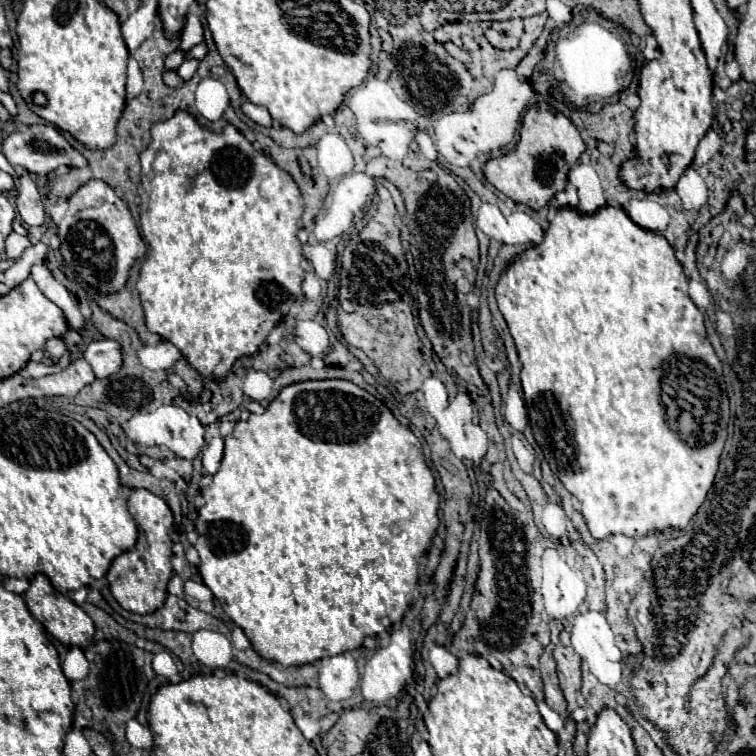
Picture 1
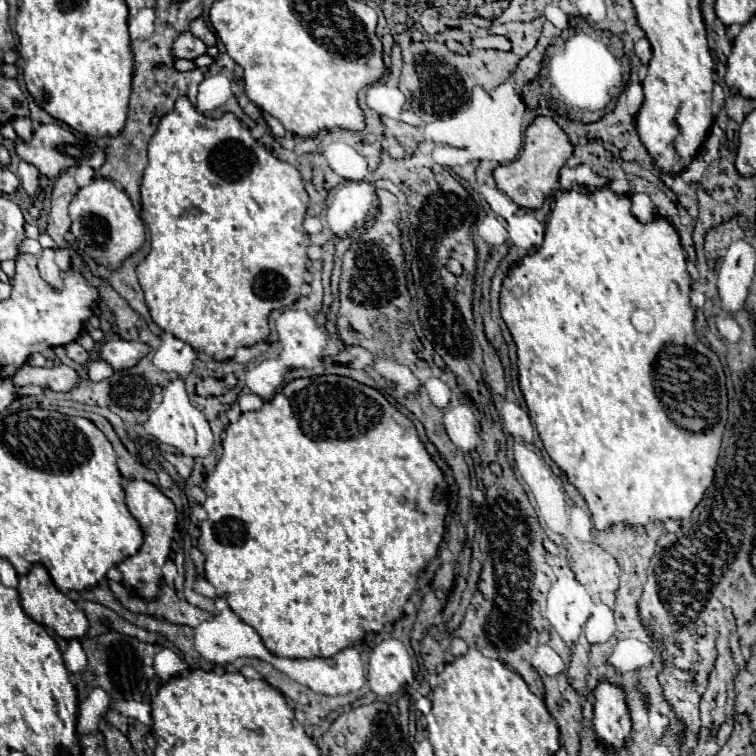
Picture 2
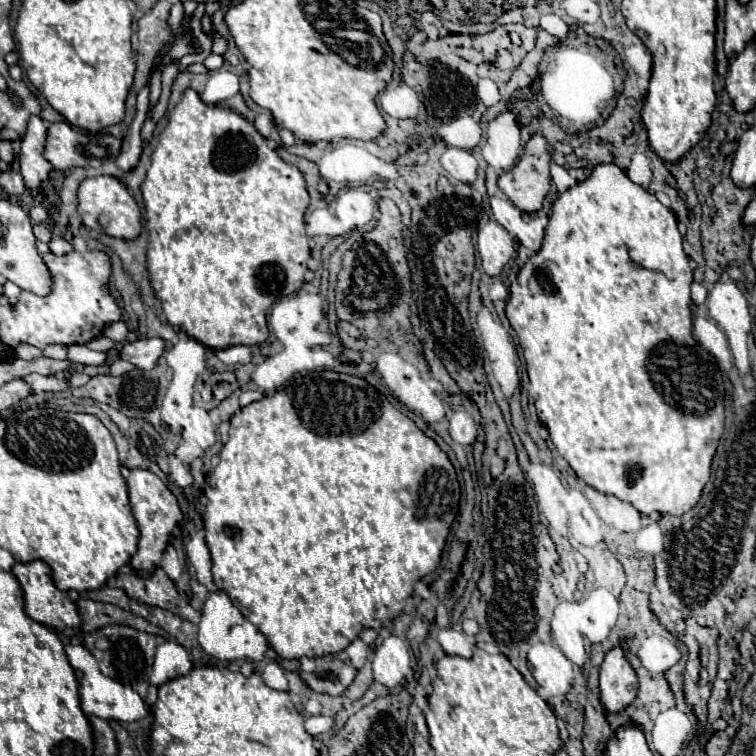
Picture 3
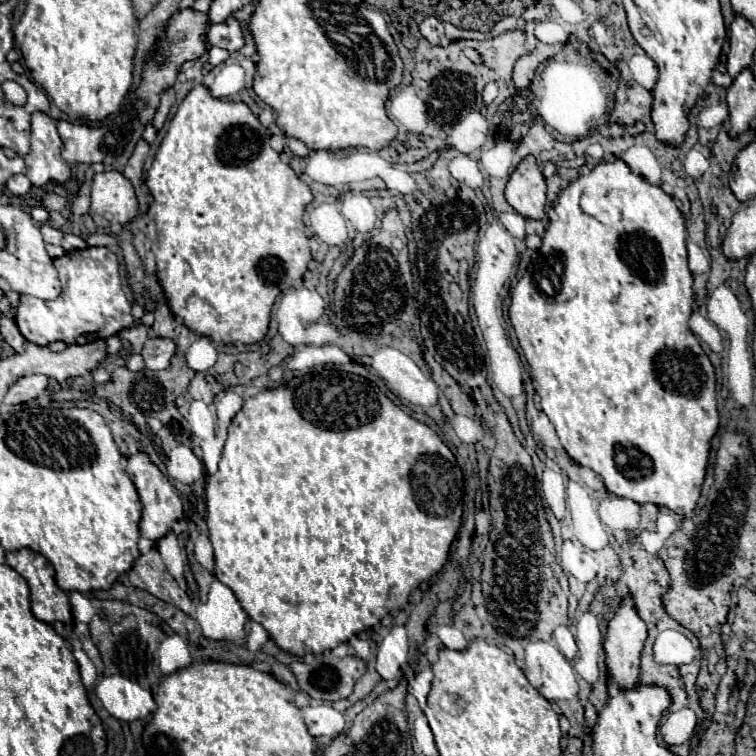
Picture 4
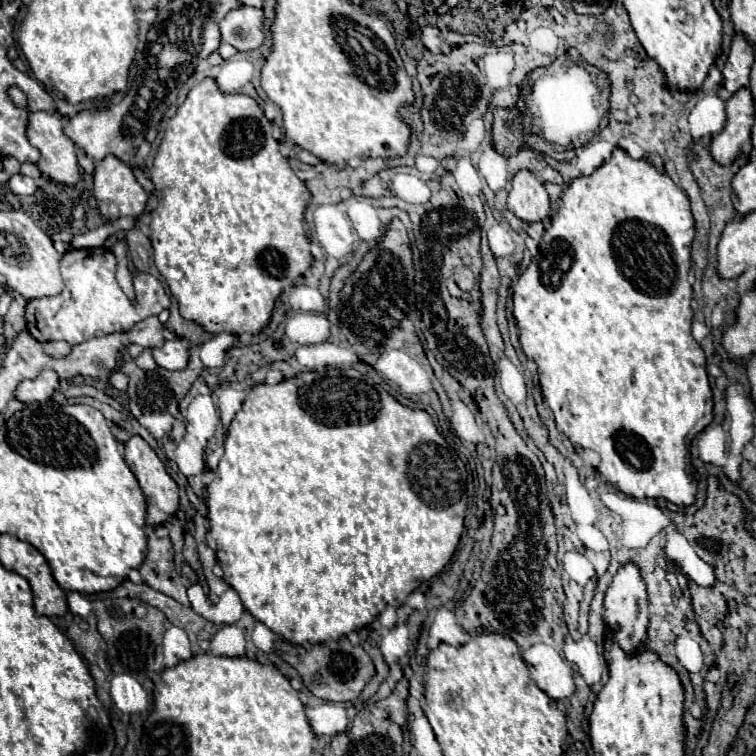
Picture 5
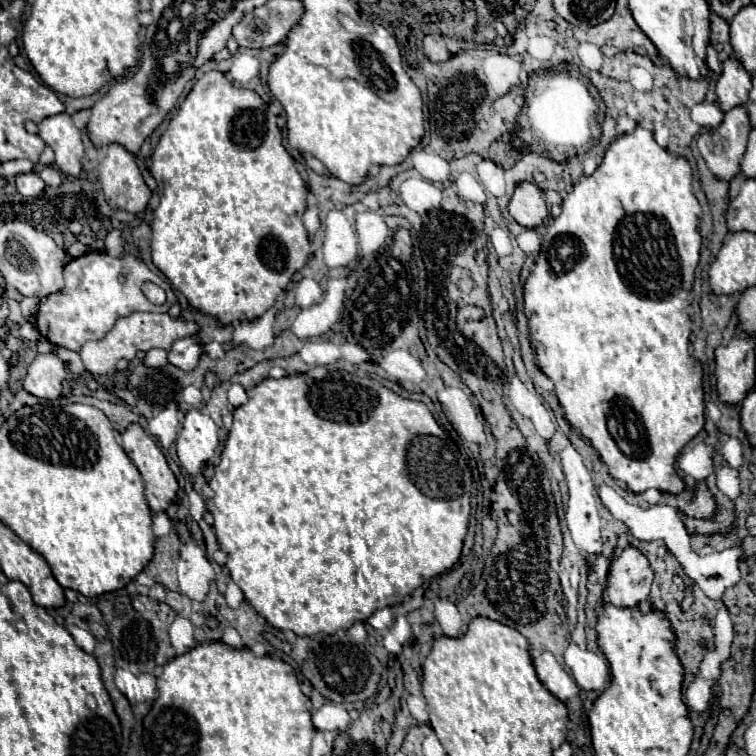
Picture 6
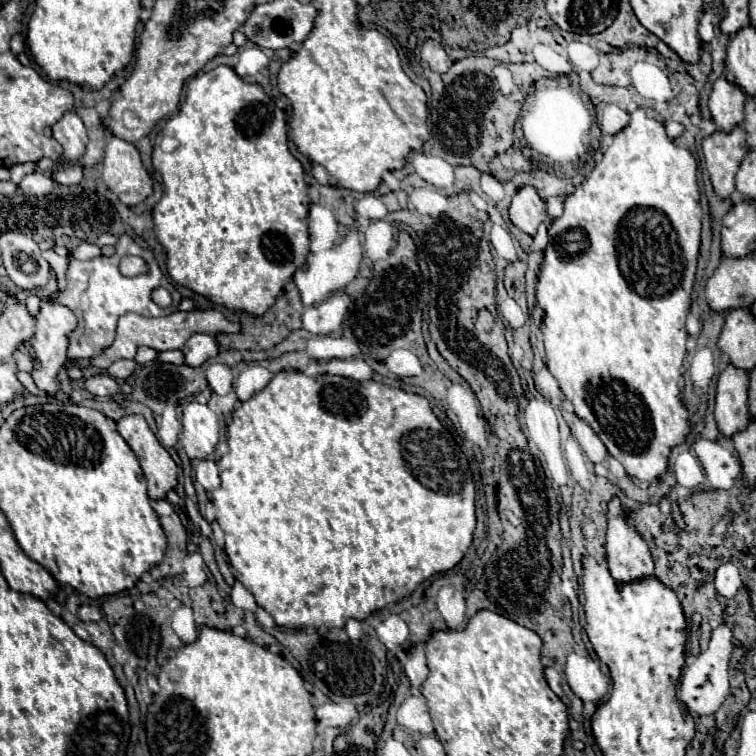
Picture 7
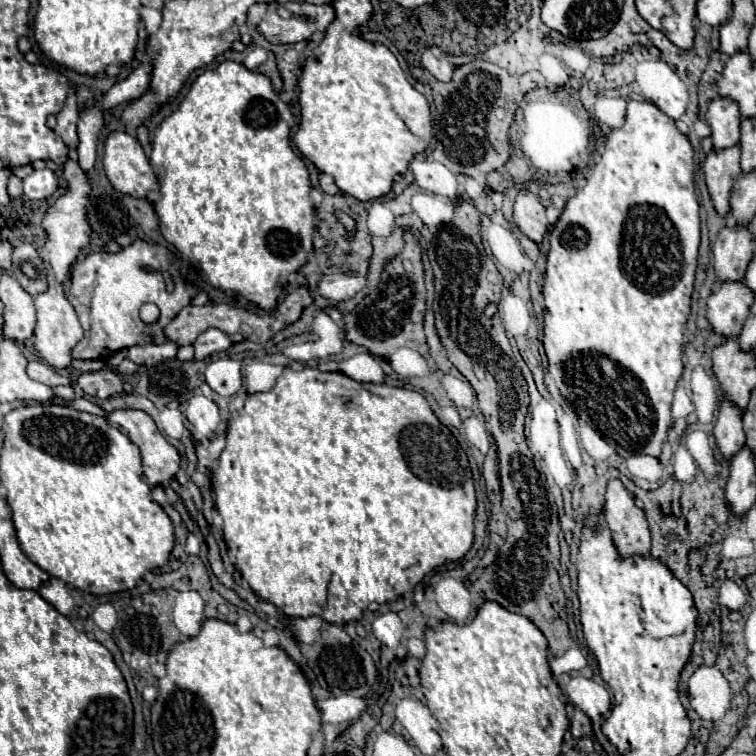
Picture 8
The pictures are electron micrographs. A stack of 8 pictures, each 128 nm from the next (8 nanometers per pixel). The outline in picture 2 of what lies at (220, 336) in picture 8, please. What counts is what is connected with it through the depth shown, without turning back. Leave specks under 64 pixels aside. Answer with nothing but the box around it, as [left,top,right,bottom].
[98,338,148,370]

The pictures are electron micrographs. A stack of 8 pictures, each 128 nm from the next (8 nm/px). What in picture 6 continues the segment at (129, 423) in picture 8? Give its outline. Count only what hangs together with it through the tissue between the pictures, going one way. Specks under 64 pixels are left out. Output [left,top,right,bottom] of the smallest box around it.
[122,424,178,514]

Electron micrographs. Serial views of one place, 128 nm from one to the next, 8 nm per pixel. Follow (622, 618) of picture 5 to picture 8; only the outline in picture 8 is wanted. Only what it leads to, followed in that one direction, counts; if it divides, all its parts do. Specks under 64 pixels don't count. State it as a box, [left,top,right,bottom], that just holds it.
[604,480,650,558]

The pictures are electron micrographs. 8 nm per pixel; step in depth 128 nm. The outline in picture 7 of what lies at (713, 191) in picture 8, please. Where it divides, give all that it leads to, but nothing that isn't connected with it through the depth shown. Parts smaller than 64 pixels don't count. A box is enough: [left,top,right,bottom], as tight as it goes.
[702,124,748,198]

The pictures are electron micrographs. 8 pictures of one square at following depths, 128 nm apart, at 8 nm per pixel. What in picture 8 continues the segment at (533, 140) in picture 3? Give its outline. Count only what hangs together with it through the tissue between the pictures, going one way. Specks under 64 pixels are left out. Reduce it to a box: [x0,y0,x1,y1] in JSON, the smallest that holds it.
[512,190,548,244]

